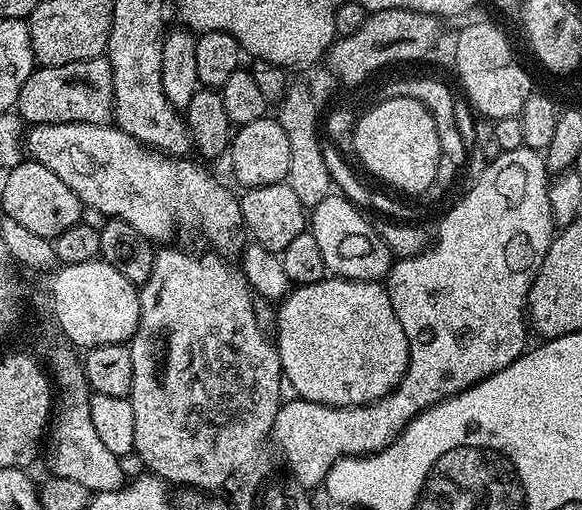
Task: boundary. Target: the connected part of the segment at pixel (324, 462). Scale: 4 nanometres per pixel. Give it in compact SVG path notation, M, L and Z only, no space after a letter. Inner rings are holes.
M523 146L513 151L501 151L496 160L487 164L479 172L476 181L477 183L445 213L444 220L441 221L436 235L434 231L434 238L431 240L429 247L422 253L418 253L409 259L396 259L391 269L388 270L386 286L390 297L390 305L394 305L394 313L402 325L402 333L406 333L406 341L408 342L408 368L404 376L401 377L397 387L386 397L382 397L373 403L364 403L361 407L331 407L330 405L322 405L314 401L306 401L299 397L292 397L289 403L288 400L281 402L278 409L278 417L272 426L271 438L274 440L274 443L276 439L277 445L280 446L280 451L284 454L284 459L288 462L288 467L292 470L293 477L302 486L308 487L307 489L319 488L323 484L324 478L330 473L332 466L341 457L373 455L375 451L381 451L383 447L388 447L400 438L400 434L404 432L405 425L414 417L418 417L423 411L433 407L435 403L441 403L441 401L449 399L452 395L458 395L468 387L473 387L478 381L482 381L486 377L506 369L506 365L510 365L518 356L525 354L526 346L524 347L524 342L528 339L528 331L530 332L529 324L526 322L528 294L554 238L554 224L550 213L550 197L548 196L550 176L544 167L543 154L538 151L531 151L529 147Z

